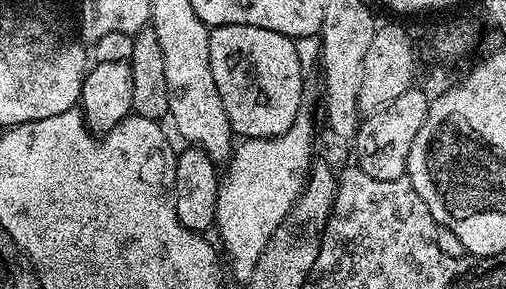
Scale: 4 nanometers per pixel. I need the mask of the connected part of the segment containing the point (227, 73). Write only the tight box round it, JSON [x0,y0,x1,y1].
[209,24,307,137]

